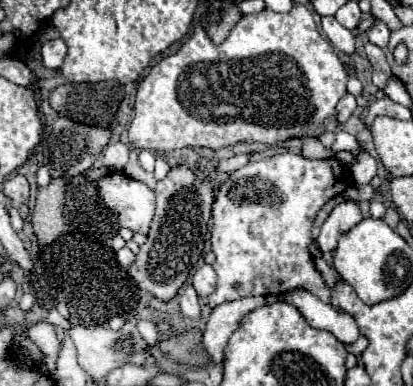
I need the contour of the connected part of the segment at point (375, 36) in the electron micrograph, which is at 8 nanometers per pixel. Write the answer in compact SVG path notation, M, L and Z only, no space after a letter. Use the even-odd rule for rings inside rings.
M380 20L374 22L374 26L368 30L368 38L372 44L380 46L384 50L384 46L388 46L388 38L390 38L390 30L386 28L386 24L382 24Z

